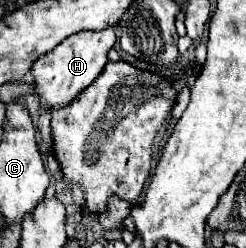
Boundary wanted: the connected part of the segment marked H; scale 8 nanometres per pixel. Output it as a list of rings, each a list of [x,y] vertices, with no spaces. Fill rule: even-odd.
[[[107,27],[103,31],[79,31],[77,35],[69,35],[65,43],[59,43],[53,51],[41,55],[33,69],[33,85],[37,89],[37,95],[41,97],[43,109],[59,109],[71,103],[85,87],[89,87],[99,73],[103,71],[107,63],[107,53],[115,45],[117,35],[115,27]]]

